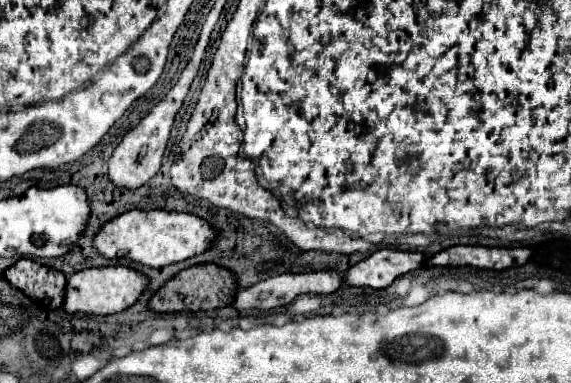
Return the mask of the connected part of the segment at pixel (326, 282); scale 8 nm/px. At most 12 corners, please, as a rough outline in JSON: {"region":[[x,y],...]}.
{"region":[[336,272],[280,274],[240,290],[236,310],[272,310],[330,294]]}

